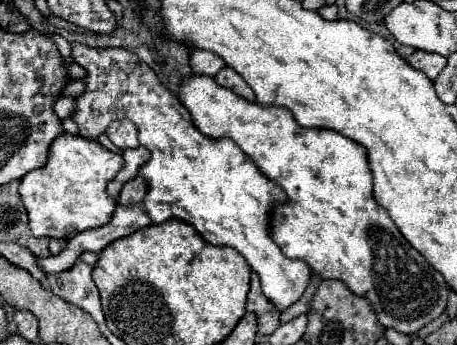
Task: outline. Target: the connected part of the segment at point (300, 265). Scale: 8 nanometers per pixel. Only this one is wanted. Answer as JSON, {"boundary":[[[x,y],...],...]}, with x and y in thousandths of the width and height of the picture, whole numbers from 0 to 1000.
{"boundary":[[[162,128],[158,157],[175,191],[193,203],[188,220],[188,267],[166,284],[171,319],[158,336],[162,354],[175,371],[179,400],[210,406],[249,348],[289,348],[302,365],[302,406],[311,423],[319,423],[333,441],[333,458],[324,475],[306,487],[306,510],[319,510],[328,522],[328,557],[319,562],[315,603],[324,609],[324,626],[333,643],[354,649],[372,632],[403,638],[407,649],[425,655],[429,672],[468,713],[503,713],[521,725],[547,777],[569,800],[573,846],[578,858],[608,893],[608,904],[621,904],[630,887],[639,887],[678,823],[678,777],[665,754],[635,754],[617,736],[613,713],[600,707],[591,684],[591,626],[608,591],[626,591],[626,562],[608,533],[586,522],[560,475],[521,429],[516,412],[486,400],[468,406],[451,388],[442,388],[420,342],[416,325],[394,301],[389,284],[376,278],[368,255],[350,243],[341,214],[324,186],[315,186],[298,157],[267,145],[267,139],[193,139]]]}

